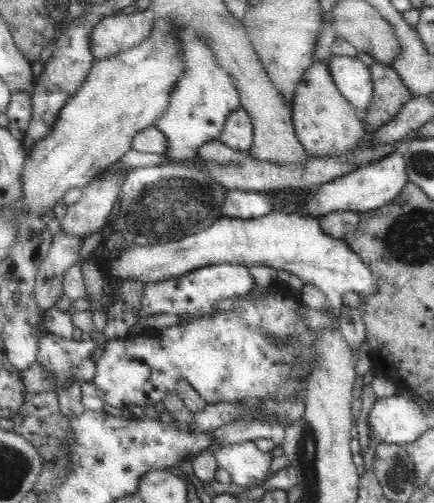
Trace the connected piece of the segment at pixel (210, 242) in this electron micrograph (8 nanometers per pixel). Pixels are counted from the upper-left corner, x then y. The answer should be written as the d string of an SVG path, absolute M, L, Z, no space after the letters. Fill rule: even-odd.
M276 209L264 216L246 220L222 215L208 227L200 231L193 231L179 240L156 245L127 245L114 260L108 262L104 272L112 278L121 278L122 280L129 278L146 285L150 282L160 282L170 277L182 276L182 274L201 266L222 264L223 262L246 265L247 267L250 265L266 265L296 274L304 284L313 284L318 290L326 294L327 306L337 316L340 315L340 310L342 310L342 295L345 292L352 291L358 295L365 295L377 291L374 282L376 278L372 276L370 269L355 252L350 250L343 239L334 239L324 233L318 217L306 217L298 213L288 213Z

